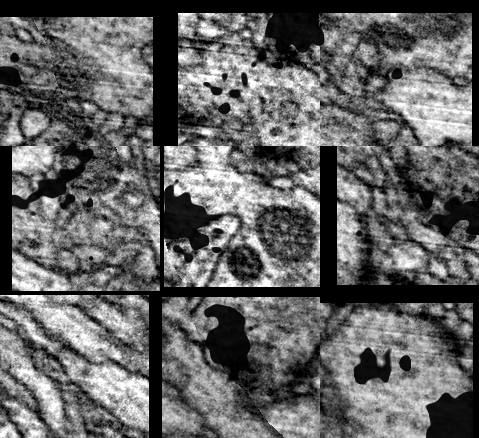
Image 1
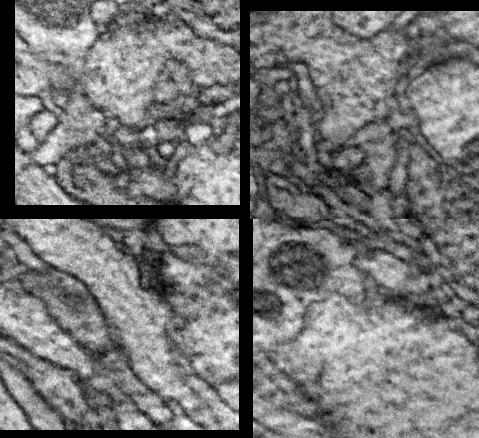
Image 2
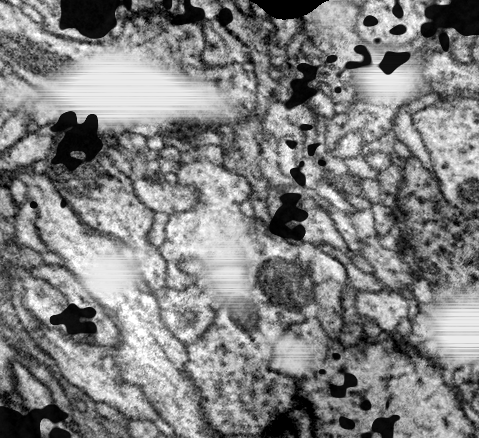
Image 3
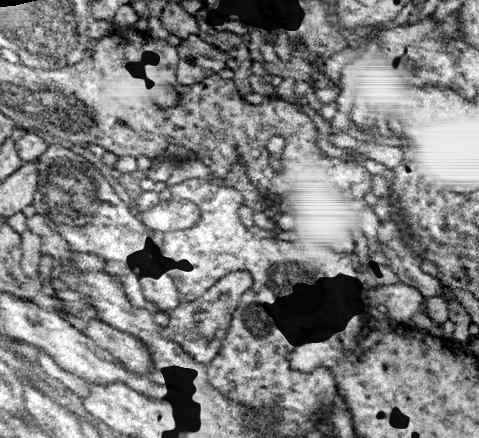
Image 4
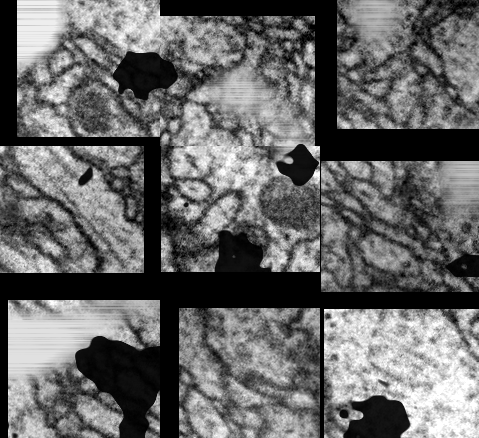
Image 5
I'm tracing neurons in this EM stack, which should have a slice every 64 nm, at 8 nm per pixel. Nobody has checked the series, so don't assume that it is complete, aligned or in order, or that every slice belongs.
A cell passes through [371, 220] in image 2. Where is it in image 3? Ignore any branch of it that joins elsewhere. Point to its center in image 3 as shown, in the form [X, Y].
[389, 268]

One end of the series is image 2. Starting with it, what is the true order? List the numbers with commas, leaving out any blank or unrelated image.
2, 5, 3, 4, 1

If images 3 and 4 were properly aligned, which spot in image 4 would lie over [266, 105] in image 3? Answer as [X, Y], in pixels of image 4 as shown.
[248, 111]

